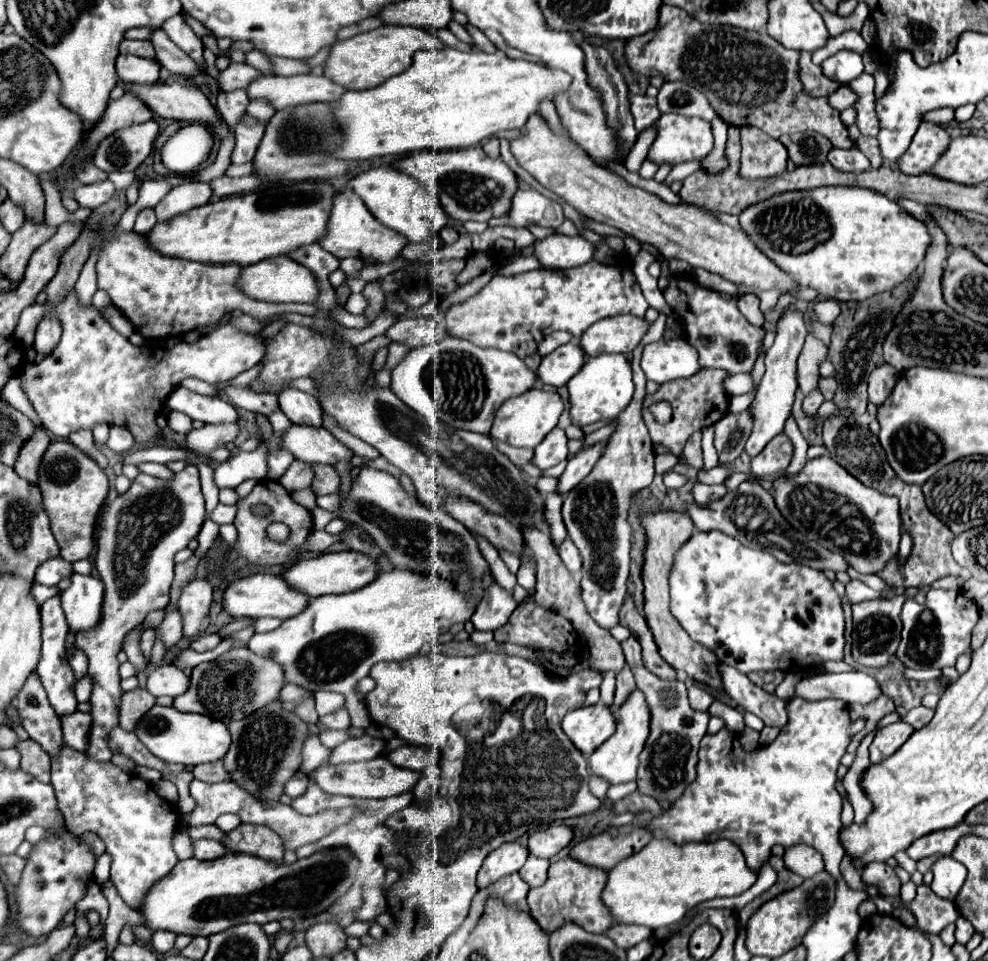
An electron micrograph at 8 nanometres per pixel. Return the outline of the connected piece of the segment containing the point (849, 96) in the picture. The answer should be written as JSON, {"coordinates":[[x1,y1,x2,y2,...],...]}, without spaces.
{"coordinates":[[844,85,836,93,832,93,828,99,830,99,832,107,836,107,838,111,842,111,842,109,848,109,848,107,852,107,856,103,856,93,852,93,848,85]]}

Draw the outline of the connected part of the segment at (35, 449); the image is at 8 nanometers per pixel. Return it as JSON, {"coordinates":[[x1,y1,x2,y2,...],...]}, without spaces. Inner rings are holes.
{"coordinates":[[38,427,36,433,32,435,32,439,20,449,14,471,32,485,38,485,38,467,40,467,40,459,44,455,44,451,48,449,48,445,50,445,48,435,44,433,42,427]]}

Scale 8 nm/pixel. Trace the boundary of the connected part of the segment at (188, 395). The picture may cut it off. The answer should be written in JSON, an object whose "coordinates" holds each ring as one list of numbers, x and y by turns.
{"coordinates":[[178,387,176,391,172,391,166,405,202,423,234,423,236,421,236,411,230,403,218,397,204,397,204,395,192,393,184,387]]}

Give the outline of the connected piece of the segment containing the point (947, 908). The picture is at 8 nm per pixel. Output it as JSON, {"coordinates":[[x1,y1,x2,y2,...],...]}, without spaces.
{"coordinates":[[918,885,918,895,914,903,906,903,905,906,901,906,899,898,893,902,893,907,910,907,919,928,930,931,930,933,940,933,948,923,954,923,960,917,956,907,948,903,946,899,936,897,928,885]]}

